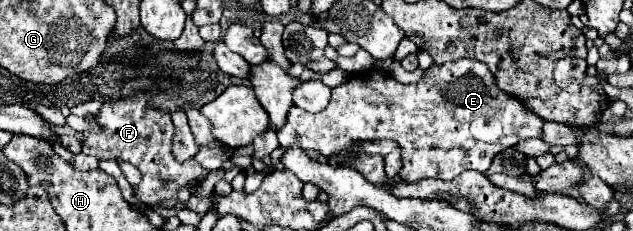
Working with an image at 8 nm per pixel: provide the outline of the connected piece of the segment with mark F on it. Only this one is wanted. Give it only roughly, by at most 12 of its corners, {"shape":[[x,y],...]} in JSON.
{"shape":[[145,90],[107,100],[83,154],[133,164],[145,206],[195,194],[205,168],[177,162],[171,116]]}

